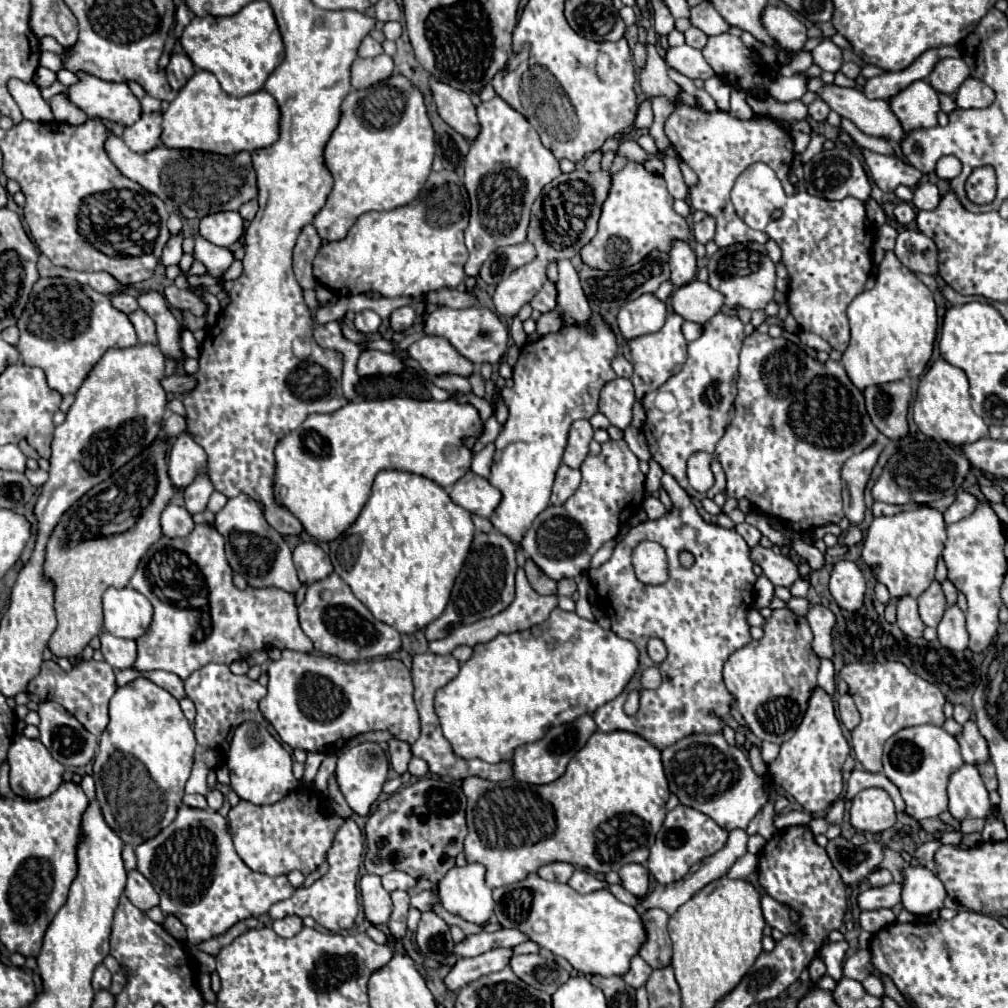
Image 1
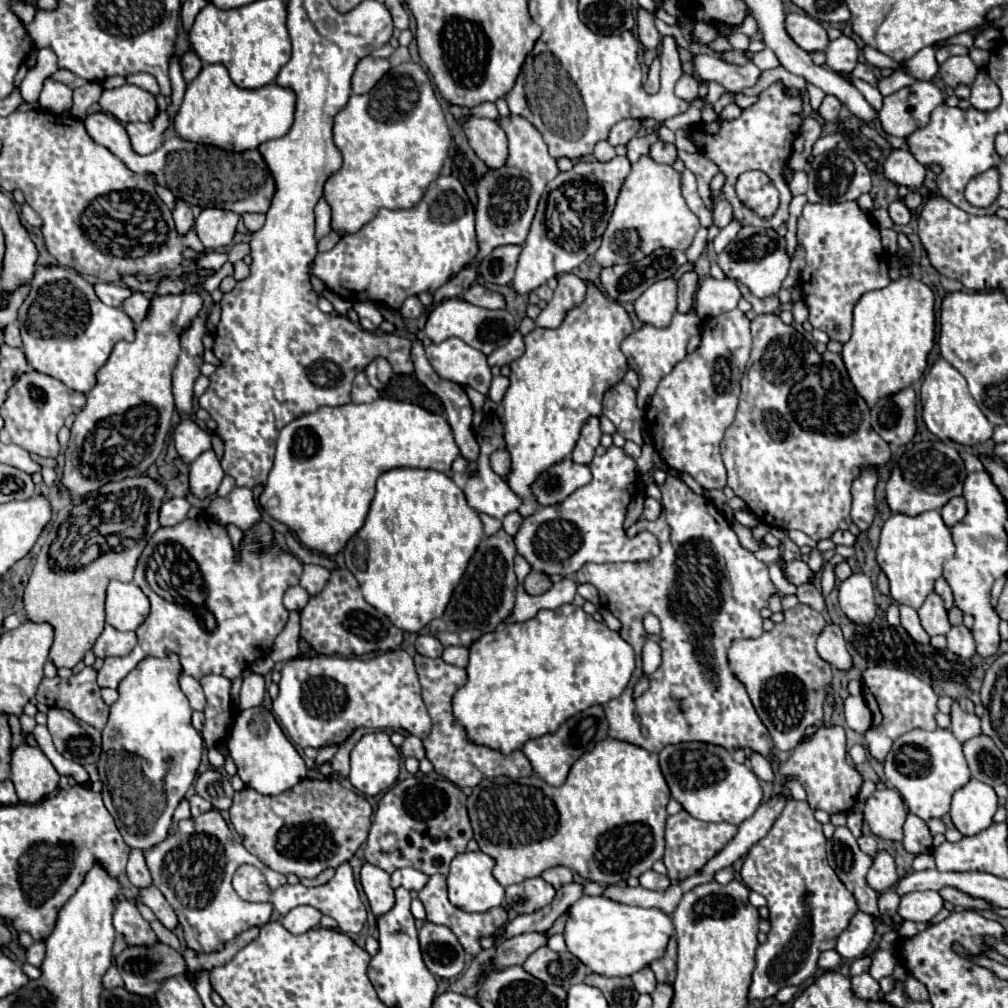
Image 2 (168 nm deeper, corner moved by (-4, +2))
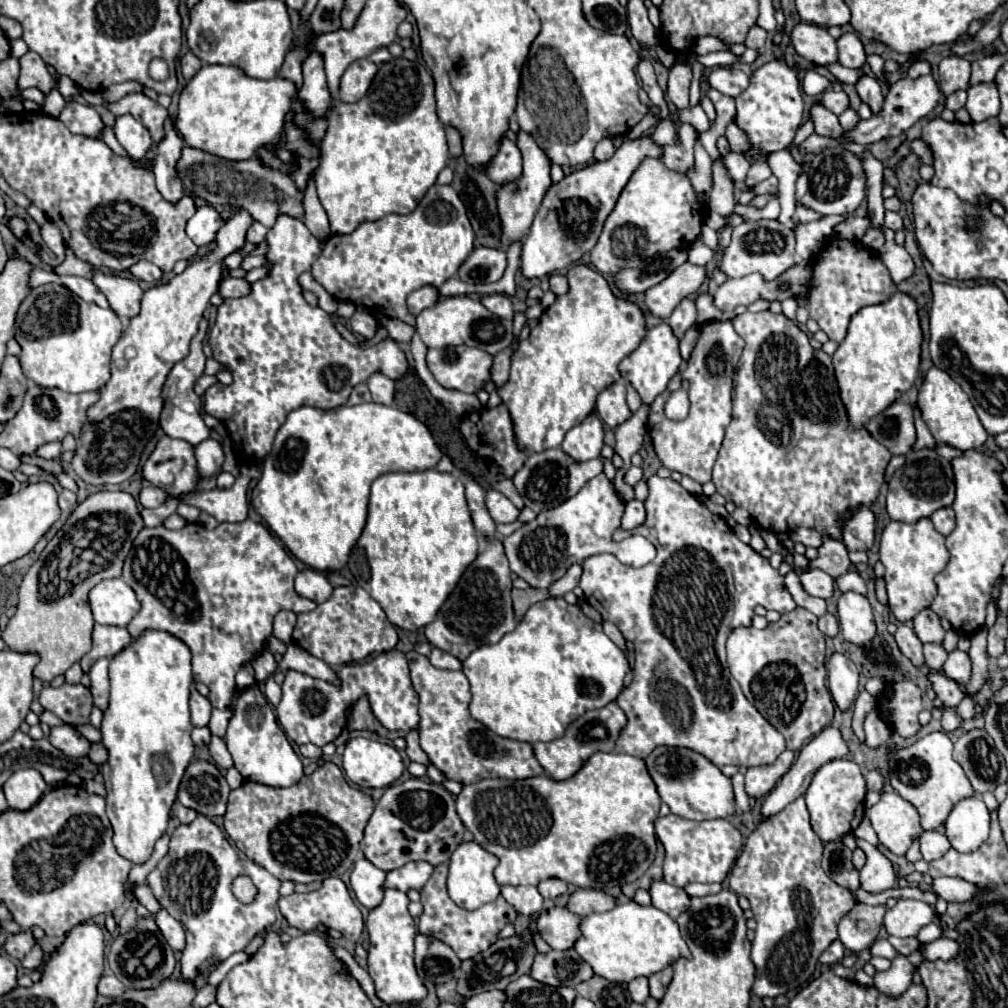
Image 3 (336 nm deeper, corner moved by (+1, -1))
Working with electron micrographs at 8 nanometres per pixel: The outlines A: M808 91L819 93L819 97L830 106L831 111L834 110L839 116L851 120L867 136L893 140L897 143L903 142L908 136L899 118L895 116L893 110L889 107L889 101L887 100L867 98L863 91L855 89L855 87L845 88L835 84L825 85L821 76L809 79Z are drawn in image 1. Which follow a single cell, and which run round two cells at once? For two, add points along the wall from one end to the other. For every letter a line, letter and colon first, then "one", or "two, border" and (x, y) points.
A: one

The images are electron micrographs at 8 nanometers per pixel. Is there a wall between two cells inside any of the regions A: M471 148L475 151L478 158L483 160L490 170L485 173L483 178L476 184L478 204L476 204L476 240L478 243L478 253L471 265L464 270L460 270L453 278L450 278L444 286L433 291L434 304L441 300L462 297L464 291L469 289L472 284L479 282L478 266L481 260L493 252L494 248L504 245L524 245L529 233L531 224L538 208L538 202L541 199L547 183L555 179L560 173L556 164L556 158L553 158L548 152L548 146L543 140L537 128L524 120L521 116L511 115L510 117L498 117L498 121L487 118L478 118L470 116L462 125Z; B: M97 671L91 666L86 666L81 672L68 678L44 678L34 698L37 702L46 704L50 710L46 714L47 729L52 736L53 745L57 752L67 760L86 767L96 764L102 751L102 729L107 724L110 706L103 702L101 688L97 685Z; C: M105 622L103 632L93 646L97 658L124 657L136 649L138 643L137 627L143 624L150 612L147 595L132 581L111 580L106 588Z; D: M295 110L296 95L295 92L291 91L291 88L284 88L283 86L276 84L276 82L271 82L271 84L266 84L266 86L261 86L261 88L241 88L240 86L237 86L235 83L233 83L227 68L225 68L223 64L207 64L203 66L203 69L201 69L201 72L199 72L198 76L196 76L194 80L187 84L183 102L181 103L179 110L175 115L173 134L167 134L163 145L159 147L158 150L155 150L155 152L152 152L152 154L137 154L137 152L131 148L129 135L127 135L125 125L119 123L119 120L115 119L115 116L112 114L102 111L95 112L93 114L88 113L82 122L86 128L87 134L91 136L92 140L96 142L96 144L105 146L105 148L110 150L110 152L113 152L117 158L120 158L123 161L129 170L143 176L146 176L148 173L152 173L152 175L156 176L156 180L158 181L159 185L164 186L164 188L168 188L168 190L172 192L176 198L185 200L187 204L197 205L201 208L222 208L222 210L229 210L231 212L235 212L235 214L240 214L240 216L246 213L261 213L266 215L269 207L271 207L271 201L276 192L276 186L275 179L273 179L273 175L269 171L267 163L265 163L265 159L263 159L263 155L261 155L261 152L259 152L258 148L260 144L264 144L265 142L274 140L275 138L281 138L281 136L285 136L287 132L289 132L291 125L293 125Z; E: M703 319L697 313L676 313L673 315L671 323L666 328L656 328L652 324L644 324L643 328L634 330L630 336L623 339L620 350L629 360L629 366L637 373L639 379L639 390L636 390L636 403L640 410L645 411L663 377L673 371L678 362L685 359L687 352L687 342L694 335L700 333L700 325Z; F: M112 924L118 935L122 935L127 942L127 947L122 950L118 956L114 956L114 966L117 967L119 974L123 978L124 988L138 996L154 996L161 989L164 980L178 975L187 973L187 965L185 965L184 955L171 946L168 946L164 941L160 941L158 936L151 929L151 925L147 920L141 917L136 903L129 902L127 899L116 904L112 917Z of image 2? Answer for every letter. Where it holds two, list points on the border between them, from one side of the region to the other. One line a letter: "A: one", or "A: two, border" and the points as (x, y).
A: two, border (498, 121), (507, 138), (507, 158), (506, 162), (500, 167), (490, 169)
B: two, border (50, 708), (66, 709), (76, 719), (84, 721), (101, 731)
C: two, border (106, 624), (109, 623), (121, 630), (135, 631)
D: two, border (173, 134), (227, 150), (257, 149)
E: one
F: two, border (159, 940), (150, 945), (127, 945)

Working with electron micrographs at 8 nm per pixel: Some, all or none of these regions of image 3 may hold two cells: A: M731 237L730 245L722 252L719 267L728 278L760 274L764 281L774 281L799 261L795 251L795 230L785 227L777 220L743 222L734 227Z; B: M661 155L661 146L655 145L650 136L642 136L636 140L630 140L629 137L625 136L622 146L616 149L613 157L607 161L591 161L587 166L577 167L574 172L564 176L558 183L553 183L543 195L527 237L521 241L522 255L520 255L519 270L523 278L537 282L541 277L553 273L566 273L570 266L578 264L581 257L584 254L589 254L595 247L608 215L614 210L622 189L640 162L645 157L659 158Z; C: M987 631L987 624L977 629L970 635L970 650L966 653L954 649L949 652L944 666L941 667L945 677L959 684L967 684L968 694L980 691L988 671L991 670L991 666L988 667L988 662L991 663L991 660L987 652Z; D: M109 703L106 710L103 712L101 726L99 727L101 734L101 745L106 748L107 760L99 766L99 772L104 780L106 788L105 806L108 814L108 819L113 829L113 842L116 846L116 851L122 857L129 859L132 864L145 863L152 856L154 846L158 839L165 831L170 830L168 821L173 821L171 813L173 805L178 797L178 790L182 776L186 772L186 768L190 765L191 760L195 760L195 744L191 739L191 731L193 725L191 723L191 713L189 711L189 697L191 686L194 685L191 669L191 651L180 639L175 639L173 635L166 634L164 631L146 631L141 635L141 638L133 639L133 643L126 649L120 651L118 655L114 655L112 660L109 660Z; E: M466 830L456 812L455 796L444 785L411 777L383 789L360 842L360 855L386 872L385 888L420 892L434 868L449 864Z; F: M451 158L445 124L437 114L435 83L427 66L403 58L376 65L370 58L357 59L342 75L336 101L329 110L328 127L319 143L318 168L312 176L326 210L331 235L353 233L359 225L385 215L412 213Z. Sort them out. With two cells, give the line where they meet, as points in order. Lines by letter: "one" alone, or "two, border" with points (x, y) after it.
A: one
B: one
C: two, border (967, 652), (971, 663), (968, 684)
D: one
E: two, border (434, 867), (425, 861), (410, 861), (386, 872)
F: two, border (379, 66), (367, 90), (358, 100), (344, 102), (338, 98), (336, 99)

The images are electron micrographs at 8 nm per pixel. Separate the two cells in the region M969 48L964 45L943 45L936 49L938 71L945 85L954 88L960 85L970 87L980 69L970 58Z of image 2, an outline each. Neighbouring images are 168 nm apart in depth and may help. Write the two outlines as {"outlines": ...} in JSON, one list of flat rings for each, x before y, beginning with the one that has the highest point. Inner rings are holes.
{"outlines":[[[943,45,936,49,936,60,938,65,943,64,947,58,956,55,968,55,969,48,964,45]],[[956,55,950,56,943,64,940,64,938,71,945,85,955,89,960,85,970,87,980,69,973,63,969,55]]]}

